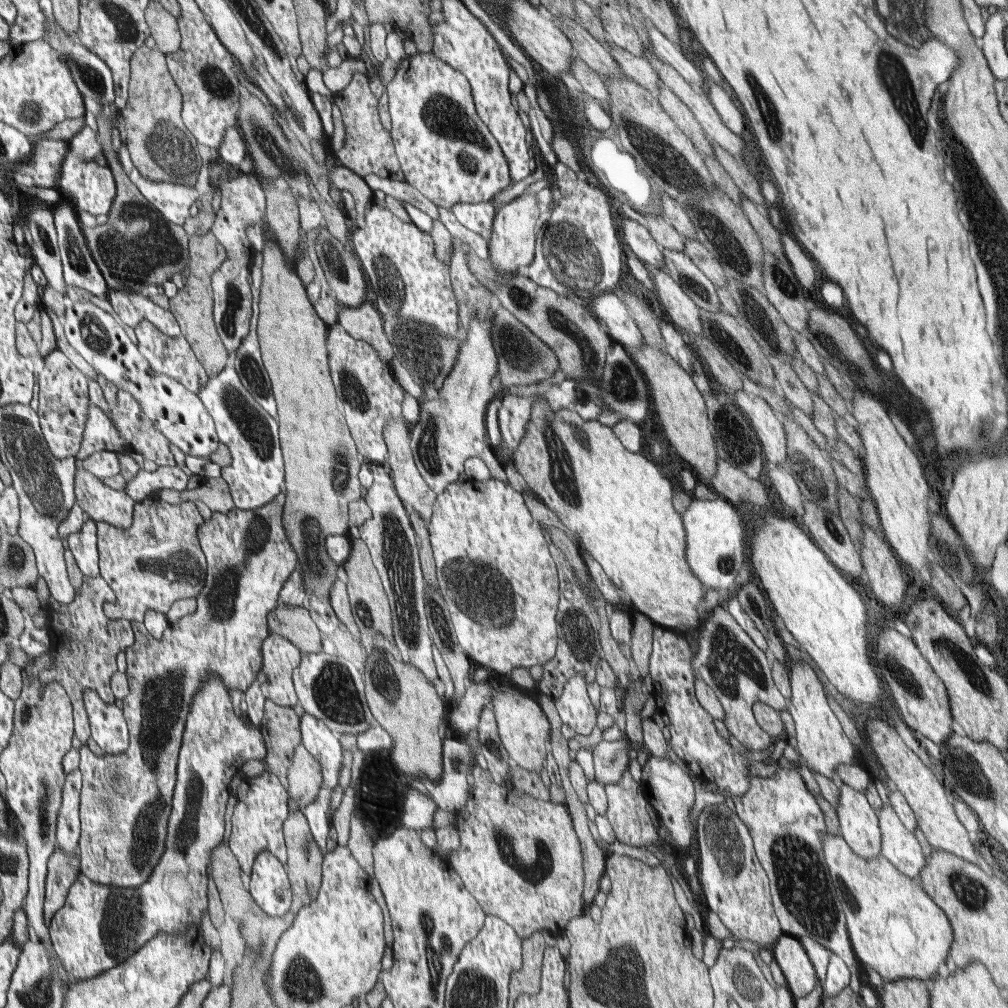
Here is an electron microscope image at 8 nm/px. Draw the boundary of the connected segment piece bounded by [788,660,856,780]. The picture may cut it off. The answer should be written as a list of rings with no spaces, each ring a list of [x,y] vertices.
[[[802,660],[794,662],[790,665],[789,678],[792,697],[788,700],[788,710],[794,720],[801,761],[806,762],[812,772],[818,771],[833,780],[833,773],[836,772],[840,763],[856,764],[854,745],[830,709],[824,686],[814,669]]]

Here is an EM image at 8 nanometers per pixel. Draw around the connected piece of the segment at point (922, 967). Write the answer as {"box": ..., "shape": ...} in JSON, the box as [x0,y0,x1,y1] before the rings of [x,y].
{"box":[821,832,952,982],"shape":[[[828,832],[821,836],[821,846],[823,847],[823,856],[825,857],[825,862],[827,864],[827,872],[829,873],[829,878],[832,880],[835,893],[837,898],[844,908],[844,914],[846,914],[846,930],[848,930],[848,936],[850,936],[850,945],[854,955],[857,957],[857,960],[860,964],[868,965],[872,970],[876,970],[880,976],[886,981],[894,981],[894,979],[902,979],[902,977],[914,977],[916,979],[923,980],[927,982],[928,979],[934,979],[938,975],[938,970],[940,964],[945,964],[946,956],[950,951],[950,946],[952,943],[952,926],[948,922],[948,916],[946,912],[930,899],[926,892],[922,891],[921,885],[918,881],[905,876],[902,872],[889,862],[884,856],[875,856],[871,860],[865,860],[861,858],[858,854],[853,852],[853,849],[844,841],[844,838],[841,835],[832,836]]]}

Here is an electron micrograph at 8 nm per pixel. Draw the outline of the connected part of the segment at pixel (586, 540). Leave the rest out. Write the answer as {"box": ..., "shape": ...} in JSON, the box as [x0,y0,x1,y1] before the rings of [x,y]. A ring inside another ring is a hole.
{"box":[512,396,707,629],"shape":[[[539,396],[531,405],[526,435],[518,441],[512,463],[530,492],[576,534],[580,547],[601,564],[636,611],[646,614],[656,626],[700,629],[707,607],[703,605],[706,586],[694,576],[686,560],[686,526],[681,513],[672,506],[672,484],[648,458],[622,446],[612,427],[585,421],[573,410],[554,411],[547,398]]]}

